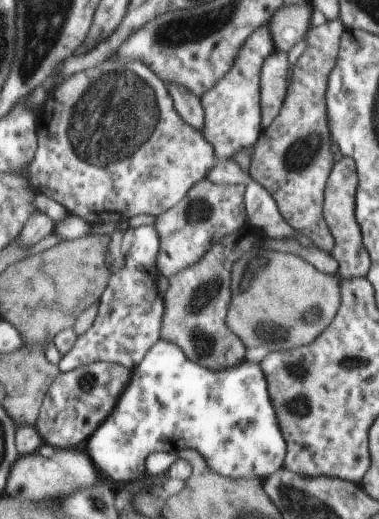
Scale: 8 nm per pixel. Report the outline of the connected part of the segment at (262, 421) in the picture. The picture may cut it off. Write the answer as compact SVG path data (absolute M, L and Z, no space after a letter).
M161 338L132 370L134 379L129 380L130 387L125 388L122 403L114 407L114 415L110 415L110 419L106 419L86 443L95 466L112 481L118 481L118 487L144 475L144 459L148 458L148 453L168 452L168 447L194 448L212 471L232 479L259 478L265 481L284 467L286 441L260 365L244 361L224 370L201 367L187 359L174 343Z

